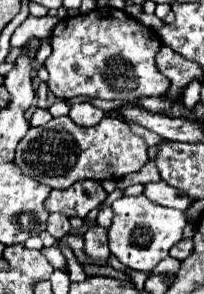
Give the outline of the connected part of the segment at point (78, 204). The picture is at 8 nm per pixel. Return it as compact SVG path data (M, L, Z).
M76 182L76 186L68 190L52 190L46 200L46 208L48 212L60 212L68 218L86 218L90 210L94 210L106 200L106 196L108 194L100 186L100 182Z

